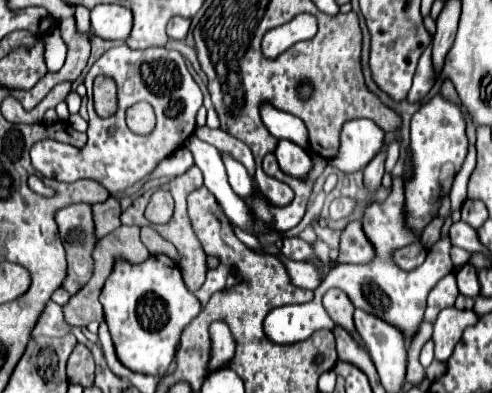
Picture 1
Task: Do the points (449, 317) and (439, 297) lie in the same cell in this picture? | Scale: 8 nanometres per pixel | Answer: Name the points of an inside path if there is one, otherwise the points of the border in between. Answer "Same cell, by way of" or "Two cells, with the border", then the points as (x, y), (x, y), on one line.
Two cells, with the border (433, 325), (433, 323), (437, 320), (438, 314), (442, 310), (444, 310), (444, 308), (455, 306)

